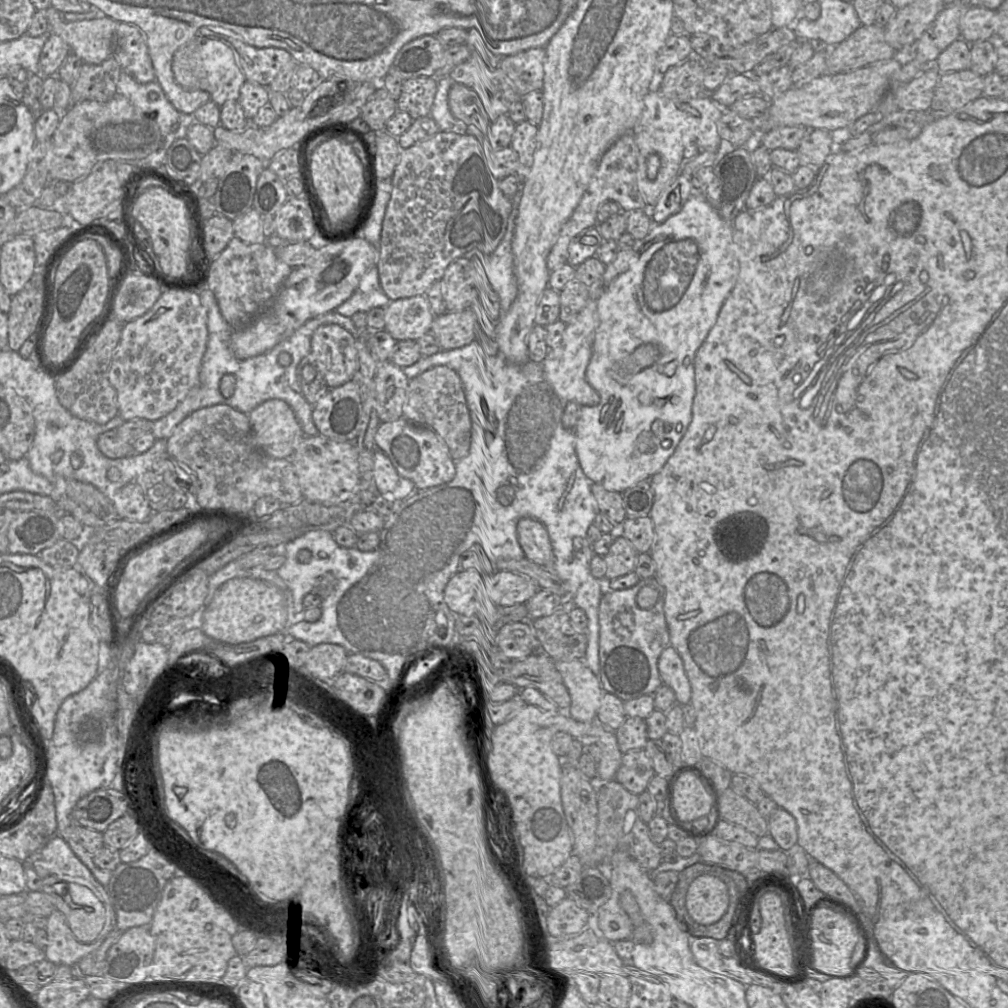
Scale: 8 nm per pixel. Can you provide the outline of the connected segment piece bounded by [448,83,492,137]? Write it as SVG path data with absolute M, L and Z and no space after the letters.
M455 83L448 92L448 105L453 116L469 126L477 127L488 137L491 120L478 94L471 88Z

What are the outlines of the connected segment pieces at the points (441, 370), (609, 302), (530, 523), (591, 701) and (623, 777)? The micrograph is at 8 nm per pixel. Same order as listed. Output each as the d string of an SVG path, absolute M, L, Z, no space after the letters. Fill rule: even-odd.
M434 366L409 379L402 418L432 429L445 442L453 460L468 455L471 442L471 418L462 381L453 369L447 366Z
M700 193L683 202L679 212L669 216L662 223L655 224L644 239L635 242L632 250L636 253L636 256L633 258L629 268L618 275L610 284L604 286L604 290L596 300L598 325L592 343L591 358L586 369L586 379L600 396L600 403L580 407L574 431L576 454L586 477L592 483L600 484L605 489L618 493L622 493L641 481L649 481L665 465L685 434L692 418L691 409L695 395L694 359L696 352L715 325L721 307L734 288L739 273L739 260L736 255L736 245L733 240L731 224L725 221ZM602 407L612 411L602 412L600 410Z
M521 518L517 523L517 536L525 558L538 566L551 569L553 548L546 527L532 518Z
M583 660L556 661L555 665L571 698L569 715L582 722L596 720L602 696L606 693L597 675Z
M635 749L622 755L614 779L626 790L639 795L646 791L654 775L650 758L643 749Z

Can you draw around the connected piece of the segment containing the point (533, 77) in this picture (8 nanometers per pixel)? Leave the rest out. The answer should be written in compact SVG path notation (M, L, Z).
M533 48L502 57L500 69L523 97L541 91L544 79L545 49Z

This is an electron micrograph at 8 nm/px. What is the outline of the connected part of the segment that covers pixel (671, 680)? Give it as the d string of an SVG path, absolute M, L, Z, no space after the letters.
M668 647L661 653L658 669L663 684L674 691L677 703L688 704L691 698L691 686L683 662L675 649Z

